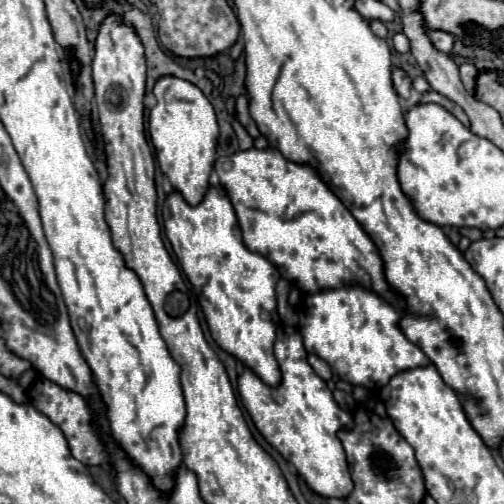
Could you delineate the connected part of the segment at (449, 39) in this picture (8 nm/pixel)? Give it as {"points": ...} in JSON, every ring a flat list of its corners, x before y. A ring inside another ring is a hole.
{"points":[[430,31,428,39,442,53,448,53,452,49,452,45,454,45,454,37,450,33,444,33,444,31]]}

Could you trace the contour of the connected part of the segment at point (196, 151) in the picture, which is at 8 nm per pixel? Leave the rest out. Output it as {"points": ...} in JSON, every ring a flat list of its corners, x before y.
{"points":[[170,75,158,79,154,95,158,103,150,111,148,131,150,131,150,141,156,149,158,165,172,183,174,191,178,191,188,205,198,205,210,187,208,177,216,161,218,123,214,109,206,99,206,95,196,85]]}

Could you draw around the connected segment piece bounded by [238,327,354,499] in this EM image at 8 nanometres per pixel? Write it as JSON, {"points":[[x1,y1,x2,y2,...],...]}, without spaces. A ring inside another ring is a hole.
{"points":[[296,327,278,329,276,361,282,369,282,383,278,387,268,387,250,369,244,369,240,375,238,391,246,411,264,439,296,467,310,491,320,497,346,499,352,491,352,477,342,443,338,439,338,431,354,427,352,413,338,407,332,391,308,365,302,335]]}

